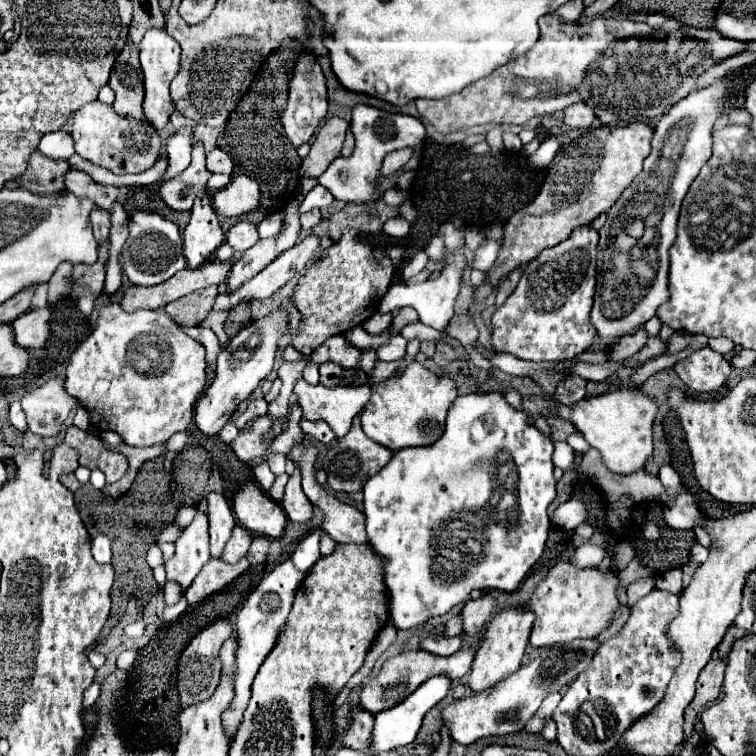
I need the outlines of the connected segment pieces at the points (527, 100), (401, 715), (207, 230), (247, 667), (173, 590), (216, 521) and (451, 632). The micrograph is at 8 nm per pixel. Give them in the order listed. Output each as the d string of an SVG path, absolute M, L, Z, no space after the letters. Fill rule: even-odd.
M546 14L542 16L540 20L540 38L536 42L534 48L530 48L528 54L522 54L518 56L518 60L510 60L510 64L504 64L502 68L496 68L490 76L482 78L482 80L476 80L474 84L466 86L462 92L454 92L454 96L446 96L446 98L440 98L440 100L416 100L416 106L418 106L418 112L420 116L428 118L430 124L436 126L436 130L440 132L452 132L452 130L460 130L460 128L474 128L474 126L486 126L486 124L526 124L530 118L534 116L546 116L546 114L554 114L558 110L566 110L570 104L576 104L576 102L586 102L598 116L598 120L602 124L612 124L612 122L634 122L636 118L658 118L662 114L668 112L670 106L674 106L678 100L682 100L684 96L688 96L692 92L692 84L696 82L698 76L702 76L710 66L716 66L736 54L742 54L746 50L746 44L744 42L736 42L732 38L726 38L722 36L718 30L714 28L694 28L694 26L682 26L678 24L678 20L674 18L668 18L660 28L652 28L648 26L646 22L634 22L632 20L616 20L616 18L594 18L590 22L584 22L584 24L578 24L578 22L562 22L558 16L554 14Z
M434 676L430 680L426 680L420 688L414 690L414 694L410 694L406 700L402 700L402 704L388 708L386 712L376 714L376 724L374 724L374 738L372 738L372 752L380 754L384 750L396 750L402 746L408 746L414 742L420 726L422 726L422 718L424 714L436 706L450 690L450 678L446 676Z
M212 174L204 194L197 197L191 209L191 218L184 230L184 256L190 268L198 268L208 262L214 252L224 244L224 230L211 205L211 193L224 188L230 182L226 174Z
M284 560L278 564L264 580L258 584L258 588L248 596L246 604L236 616L236 634L238 634L238 650L236 650L236 672L234 672L234 700L230 708L222 714L222 726L226 736L230 740L234 738L234 732L238 732L238 724L242 724L242 712L246 710L246 704L250 700L250 686L254 676L258 674L258 668L262 666L262 660L270 654L270 648L278 642L280 632L284 630L288 622L288 614L294 602L294 594L300 588L304 580L304 574L290 562Z
M168 582L168 584L164 586L164 600L166 600L166 604L168 604L168 606L170 606L170 604L176 604L180 596L182 596L182 590L178 588L178 584Z
M216 492L208 494L208 520L210 520L210 556L220 558L226 540L230 538L230 532L236 526L236 518L224 496Z
M456 614L446 622L444 636L460 636L460 634L462 634L462 616Z

